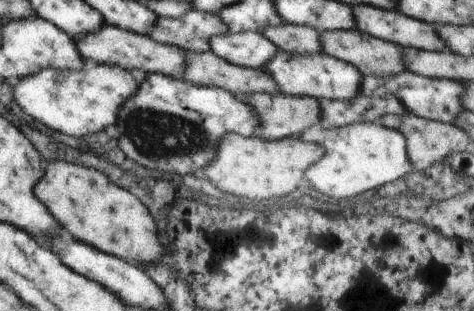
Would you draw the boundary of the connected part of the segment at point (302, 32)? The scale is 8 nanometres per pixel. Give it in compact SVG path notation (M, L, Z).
M283 21L281 26L273 26L262 32L283 52L291 54L323 53L322 34L310 26L289 24Z

